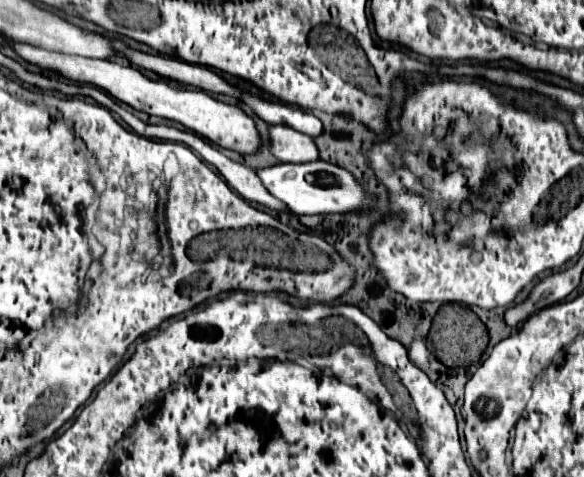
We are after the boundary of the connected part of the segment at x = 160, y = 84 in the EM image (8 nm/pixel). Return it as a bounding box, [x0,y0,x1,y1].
[3,36,261,154]

